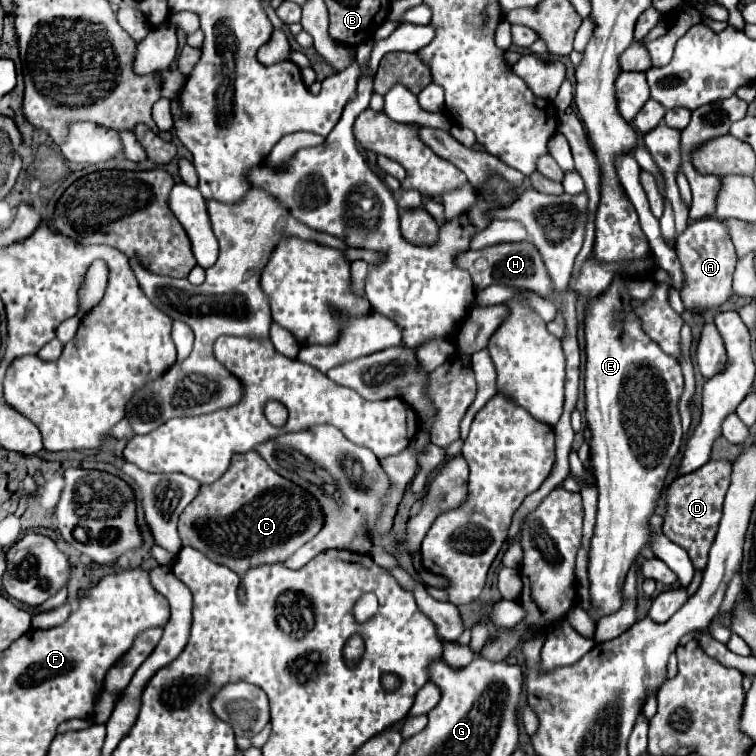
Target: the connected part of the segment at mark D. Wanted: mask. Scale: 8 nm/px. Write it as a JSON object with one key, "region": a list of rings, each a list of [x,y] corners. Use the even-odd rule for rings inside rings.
{"region":[[[710,461],[706,467],[678,477],[666,491],[666,515],[664,515],[664,533],[670,541],[680,545],[696,571],[704,571],[708,563],[708,551],[714,543],[718,523],[722,517],[724,495],[730,485],[730,461]]]}

